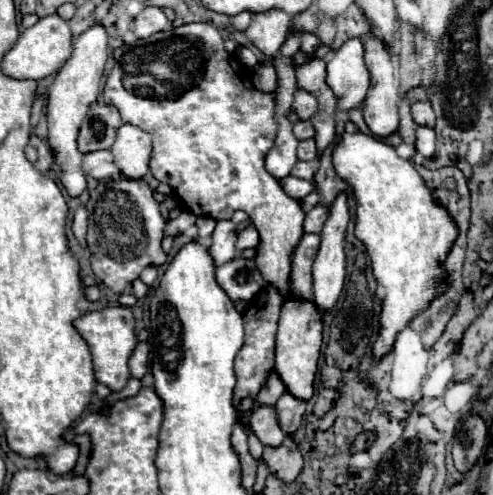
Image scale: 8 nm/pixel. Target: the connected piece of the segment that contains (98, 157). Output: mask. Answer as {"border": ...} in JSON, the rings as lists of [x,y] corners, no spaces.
{"border":[[[96,150],[96,152],[84,154],[82,170],[96,180],[108,180],[118,172],[114,162],[112,162],[112,152],[110,150]]]}

